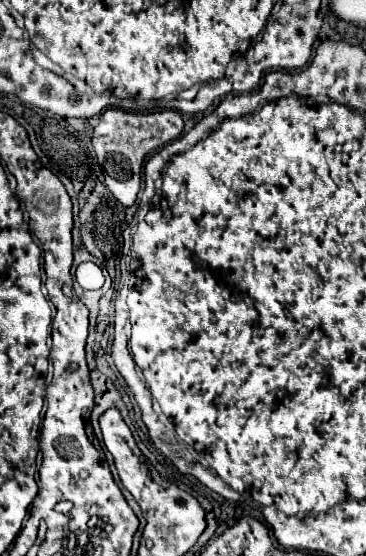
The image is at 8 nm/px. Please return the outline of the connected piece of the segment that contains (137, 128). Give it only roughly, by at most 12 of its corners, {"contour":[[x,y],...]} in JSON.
{"contour":[[108,108],[92,146],[122,206],[146,156],[184,130],[180,112]]}

